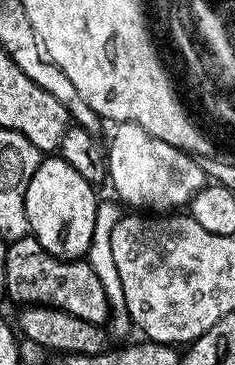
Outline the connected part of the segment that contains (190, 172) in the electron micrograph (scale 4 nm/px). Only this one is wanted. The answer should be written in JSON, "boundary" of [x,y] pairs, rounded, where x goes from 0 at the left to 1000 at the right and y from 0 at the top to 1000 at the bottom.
{"boundary":[[[506,334],[485,342],[472,397],[451,397],[455,479],[511,551],[583,564],[591,575],[719,581],[753,564],[800,562],[889,485],[864,474],[860,447],[817,419],[779,416],[719,389],[685,389],[600,345]]]}

